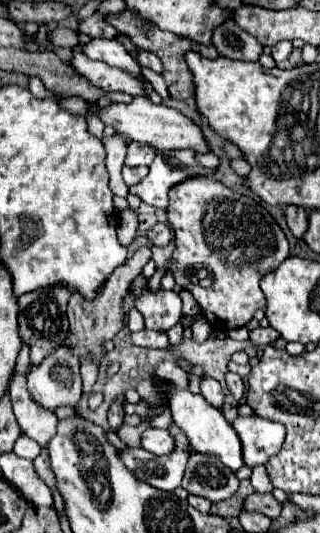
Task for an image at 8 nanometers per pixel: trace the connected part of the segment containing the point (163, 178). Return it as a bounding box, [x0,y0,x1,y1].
[130,150,216,210]

